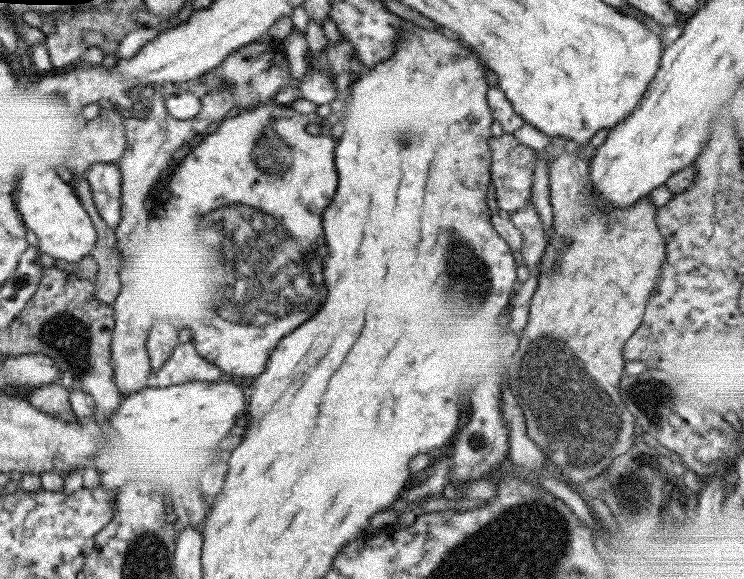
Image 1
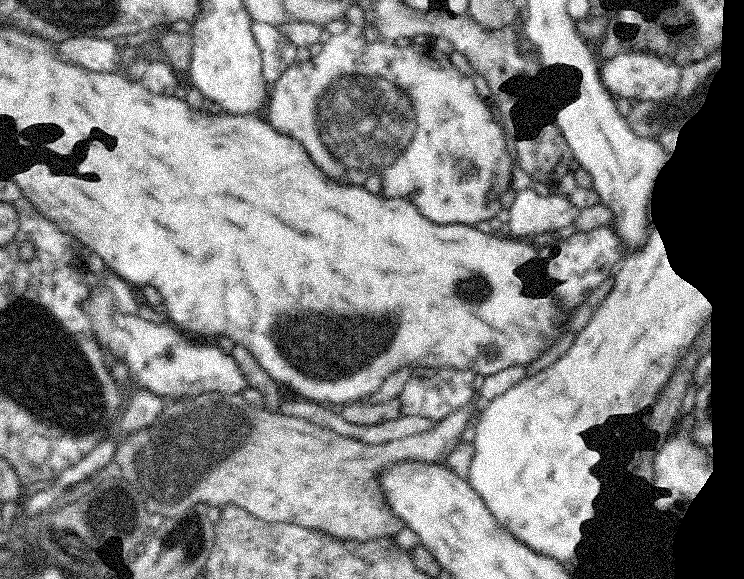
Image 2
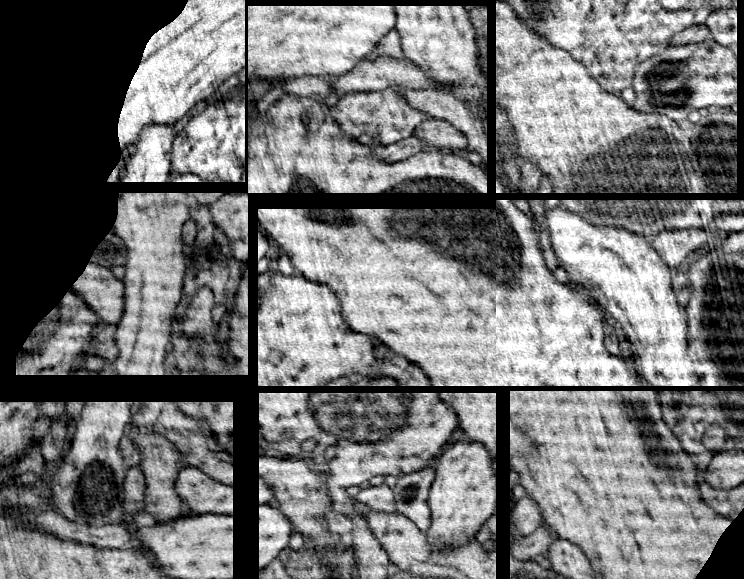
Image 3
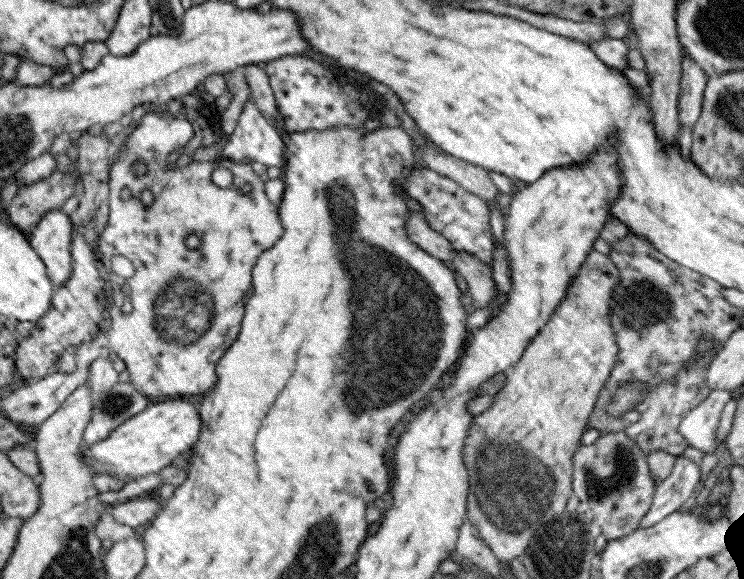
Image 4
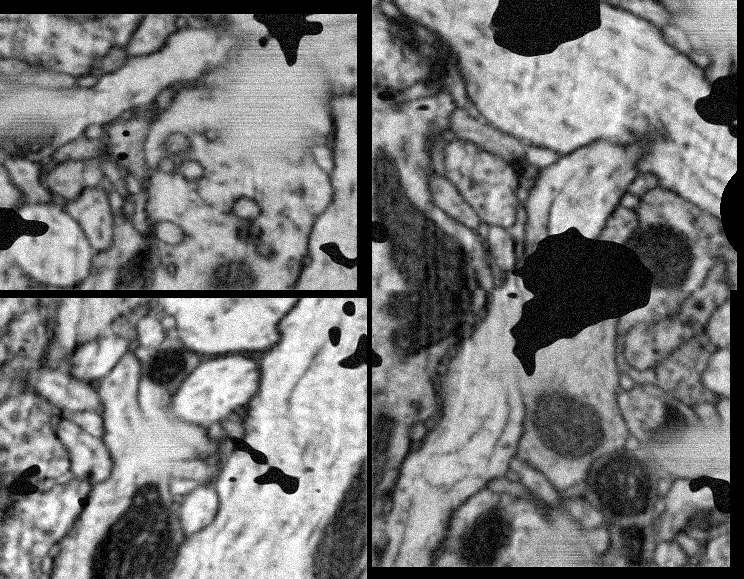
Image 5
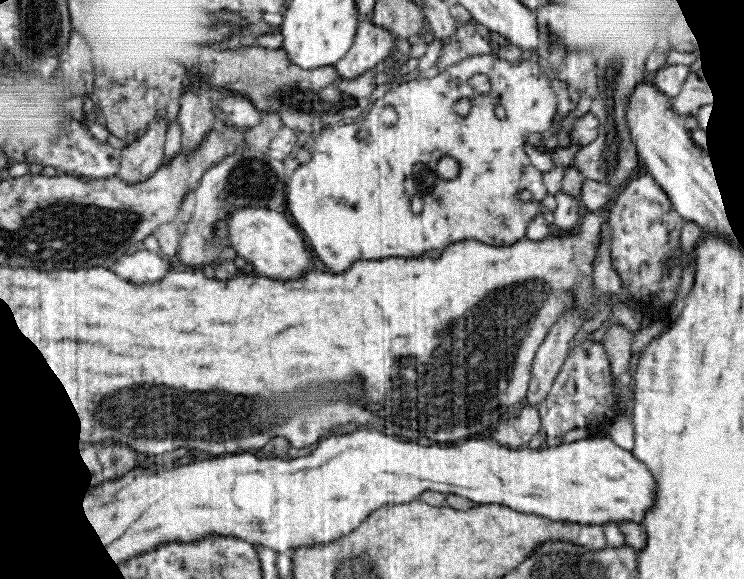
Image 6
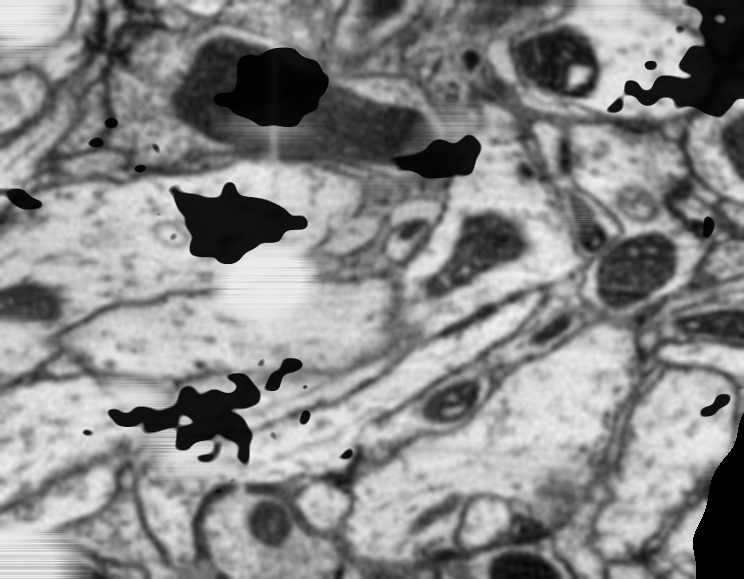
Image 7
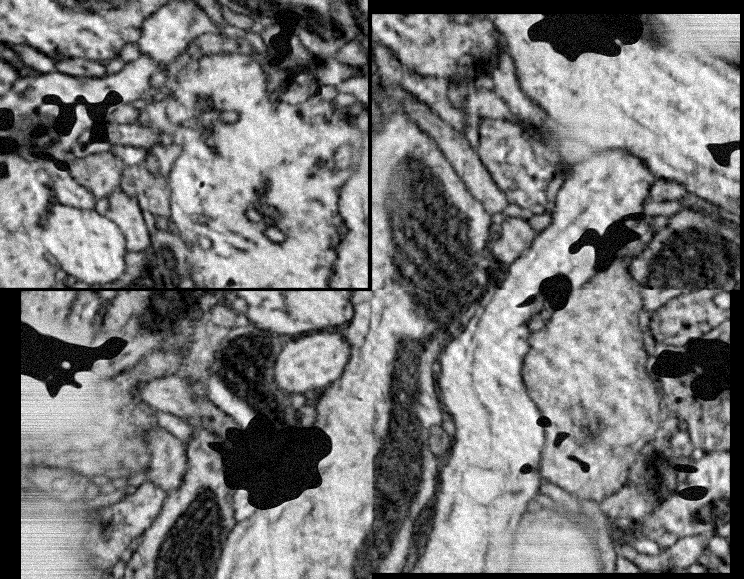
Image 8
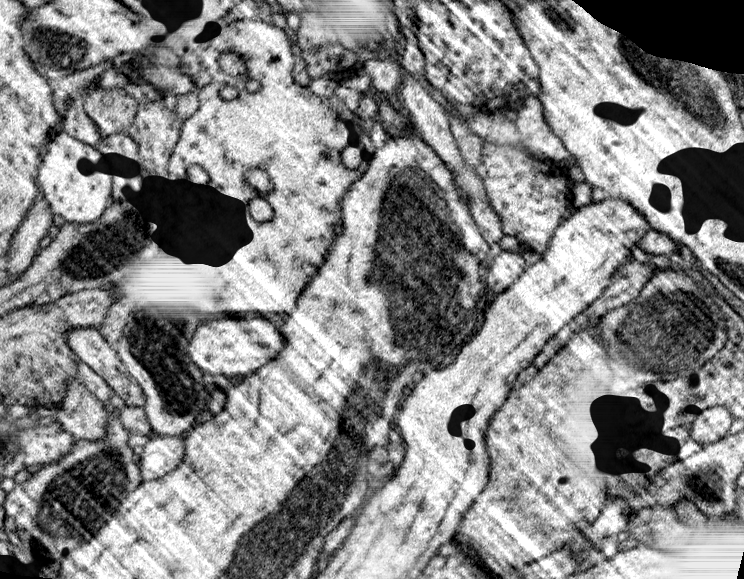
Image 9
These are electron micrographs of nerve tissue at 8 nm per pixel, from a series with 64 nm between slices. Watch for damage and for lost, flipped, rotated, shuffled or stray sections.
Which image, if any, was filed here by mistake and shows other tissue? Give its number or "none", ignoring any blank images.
7

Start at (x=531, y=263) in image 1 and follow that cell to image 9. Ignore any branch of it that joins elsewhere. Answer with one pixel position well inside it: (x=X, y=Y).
(x=502, y=271)

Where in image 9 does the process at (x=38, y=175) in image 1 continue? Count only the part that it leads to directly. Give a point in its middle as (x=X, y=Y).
(x=78, y=181)

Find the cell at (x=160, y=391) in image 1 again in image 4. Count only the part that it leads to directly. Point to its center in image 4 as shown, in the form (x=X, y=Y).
(x=143, y=445)

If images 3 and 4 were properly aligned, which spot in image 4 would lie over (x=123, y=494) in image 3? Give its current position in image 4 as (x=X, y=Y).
(x=21, y=164)

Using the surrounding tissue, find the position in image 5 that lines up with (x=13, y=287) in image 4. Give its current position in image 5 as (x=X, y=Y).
(x=51, y=249)

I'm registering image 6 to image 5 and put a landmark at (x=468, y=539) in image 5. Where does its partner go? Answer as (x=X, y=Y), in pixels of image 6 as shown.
(x=200, y=556)

